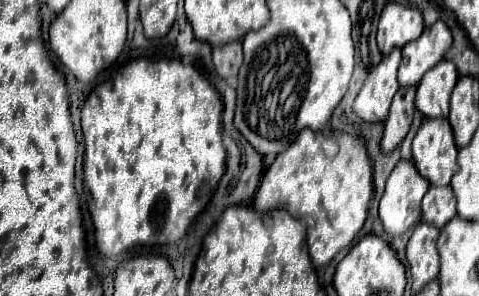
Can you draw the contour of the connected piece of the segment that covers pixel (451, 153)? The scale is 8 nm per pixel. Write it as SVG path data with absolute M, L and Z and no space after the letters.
M425 119L413 139L413 163L431 185L449 185L457 173L457 147L447 119Z

